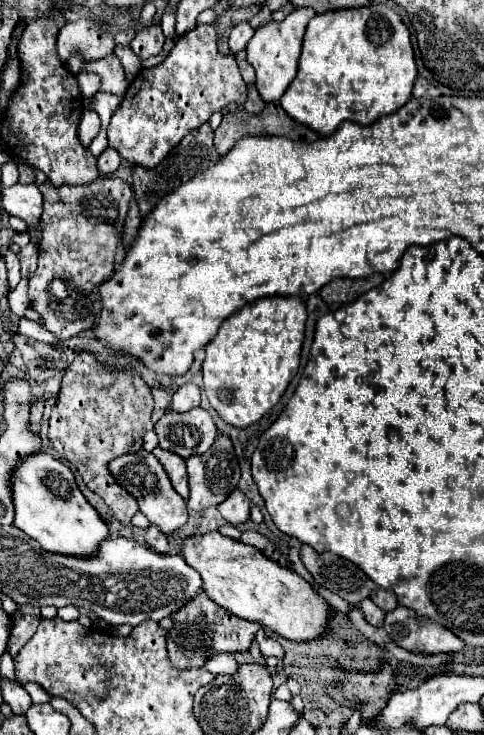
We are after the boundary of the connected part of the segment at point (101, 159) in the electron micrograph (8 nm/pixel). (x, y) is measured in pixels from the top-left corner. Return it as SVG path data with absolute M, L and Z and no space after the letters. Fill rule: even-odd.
M106 147L98 157L96 157L96 167L98 167L98 171L102 173L102 175L108 175L108 173L112 173L112 171L116 171L118 167L120 167L120 155L118 155L118 151L116 149L112 149L112 147Z

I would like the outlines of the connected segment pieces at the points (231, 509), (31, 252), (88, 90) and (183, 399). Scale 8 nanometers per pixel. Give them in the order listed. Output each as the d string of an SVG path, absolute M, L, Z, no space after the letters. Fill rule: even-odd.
M236 489L232 491L232 495L228 495L226 501L218 505L218 511L230 525L238 527L250 519L250 499Z
M30 243L30 245L26 245L26 247L18 253L18 259L20 259L20 267L22 267L22 277L30 279L30 275L36 271L38 247L34 247L32 243Z
M78 73L76 79L78 79L78 85L80 85L82 95L92 97L94 93L100 91L100 77L96 73Z
M186 383L174 393L172 403L170 403L168 409L172 409L172 411L190 411L192 407L198 407L198 405L200 405L200 389L198 389L198 385Z

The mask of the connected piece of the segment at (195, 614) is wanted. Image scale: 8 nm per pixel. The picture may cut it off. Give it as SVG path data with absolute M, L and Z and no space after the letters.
M204 591L196 595L196 599L190 599L184 603L172 619L172 629L166 633L166 649L168 649L168 659L176 669L202 669L204 661L214 657L216 653L246 653L256 637L256 631L262 627L260 623L240 619L226 609L220 609Z

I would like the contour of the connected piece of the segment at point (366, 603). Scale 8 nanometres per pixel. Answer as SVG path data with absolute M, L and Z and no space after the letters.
M362 599L360 603L360 609L364 613L364 619L374 625L374 627L382 627L382 621L384 621L384 611L380 611L380 607L376 607L376 603L372 603L372 599Z

